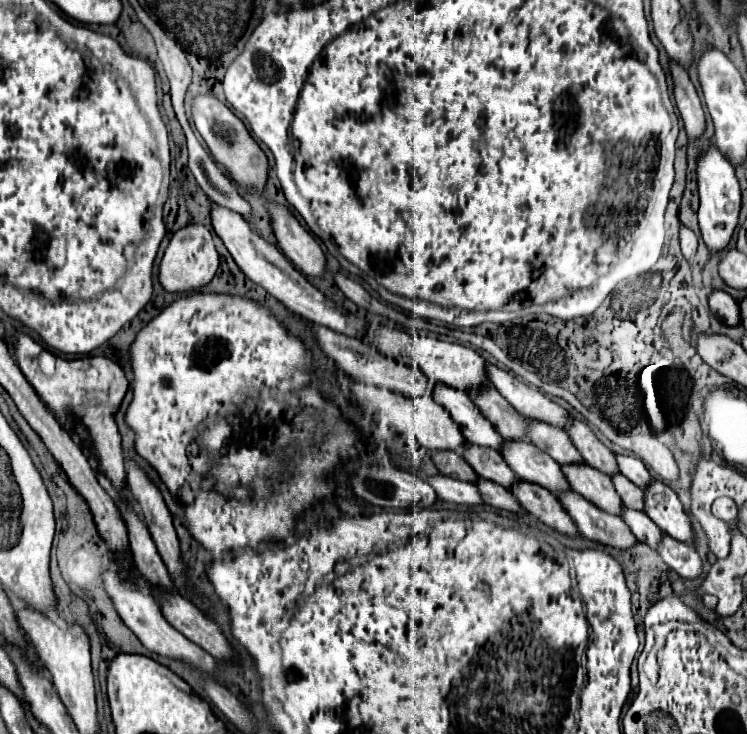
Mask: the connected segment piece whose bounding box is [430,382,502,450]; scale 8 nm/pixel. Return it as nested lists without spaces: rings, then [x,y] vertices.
[[[432,382],[430,394],[432,394],[432,400],[436,404],[440,404],[450,414],[450,418],[460,426],[460,430],[468,442],[488,446],[494,450],[500,448],[500,444],[502,444],[500,434],[480,414],[480,410],[476,408],[476,404],[472,404],[472,400],[468,398],[466,392],[448,388],[446,384],[440,384],[440,382]]]

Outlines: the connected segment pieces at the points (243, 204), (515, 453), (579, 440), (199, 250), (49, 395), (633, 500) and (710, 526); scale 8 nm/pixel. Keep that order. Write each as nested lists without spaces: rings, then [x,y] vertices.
[[[174,108],[174,112],[176,112],[176,118],[188,140],[188,152],[190,152],[188,168],[194,174],[198,186],[208,194],[208,198],[212,202],[218,202],[220,206],[230,208],[230,210],[242,214],[244,218],[252,216],[252,206],[248,204],[248,200],[238,192],[236,184],[216,166],[212,154],[204,146],[200,146],[200,142],[196,140],[192,128],[188,126],[184,108]]]
[[[504,440],[500,454],[504,462],[526,482],[536,482],[550,492],[568,490],[568,482],[564,480],[560,466],[536,446],[524,440]]]
[[[568,416],[568,426],[566,426],[566,434],[570,436],[572,444],[576,446],[576,450],[580,452],[580,456],[584,458],[586,464],[592,464],[594,468],[598,468],[604,474],[612,474],[618,472],[616,468],[616,460],[614,460],[614,452],[610,452],[596,436],[594,432],[588,428],[588,424]]]
[[[190,224],[172,236],[172,240],[164,252],[164,258],[160,262],[158,280],[160,280],[162,288],[170,294],[192,292],[192,290],[206,286],[214,278],[214,274],[218,270],[218,262],[220,262],[218,252],[214,248],[214,242],[212,242],[208,228],[200,226],[200,224]]]
[[[8,328],[8,332],[10,332],[12,346],[14,346],[18,368],[22,370],[26,380],[34,386],[34,390],[44,400],[44,404],[50,404],[54,408],[56,418],[66,428],[72,426],[72,424],[68,424],[68,418],[64,416],[64,412],[68,412],[68,410],[72,412],[72,416],[76,416],[88,428],[94,448],[96,448],[96,456],[100,458],[100,470],[108,476],[112,486],[116,486],[122,492],[126,468],[124,468],[124,454],[120,448],[120,434],[118,434],[118,426],[114,422],[114,414],[118,412],[120,402],[128,390],[128,378],[126,378],[124,370],[116,362],[112,362],[110,358],[104,358],[104,356],[88,356],[88,358],[78,358],[78,360],[64,360],[64,358],[56,356],[56,370],[54,370],[54,374],[48,376],[40,368],[40,356],[46,350],[26,332],[18,332],[12,328]]]
[[[612,474],[610,480],[612,480],[612,484],[626,508],[632,508],[632,510],[644,508],[644,492],[640,486],[632,484],[626,476],[620,476],[620,474]]]
[[[708,512],[710,520],[704,520],[704,524],[700,524],[706,540],[708,540],[708,548],[716,558],[726,558],[728,550],[730,550],[730,536],[728,530],[722,522],[716,522],[712,518],[712,514]]]

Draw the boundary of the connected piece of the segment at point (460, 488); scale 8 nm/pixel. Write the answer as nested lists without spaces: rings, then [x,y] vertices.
[[[444,474],[428,476],[428,480],[426,480],[426,482],[436,490],[438,498],[442,498],[442,500],[446,500],[446,502],[466,504],[466,506],[482,504],[482,498],[480,498],[478,490],[476,490],[470,482],[454,480],[454,478],[444,476]]]

